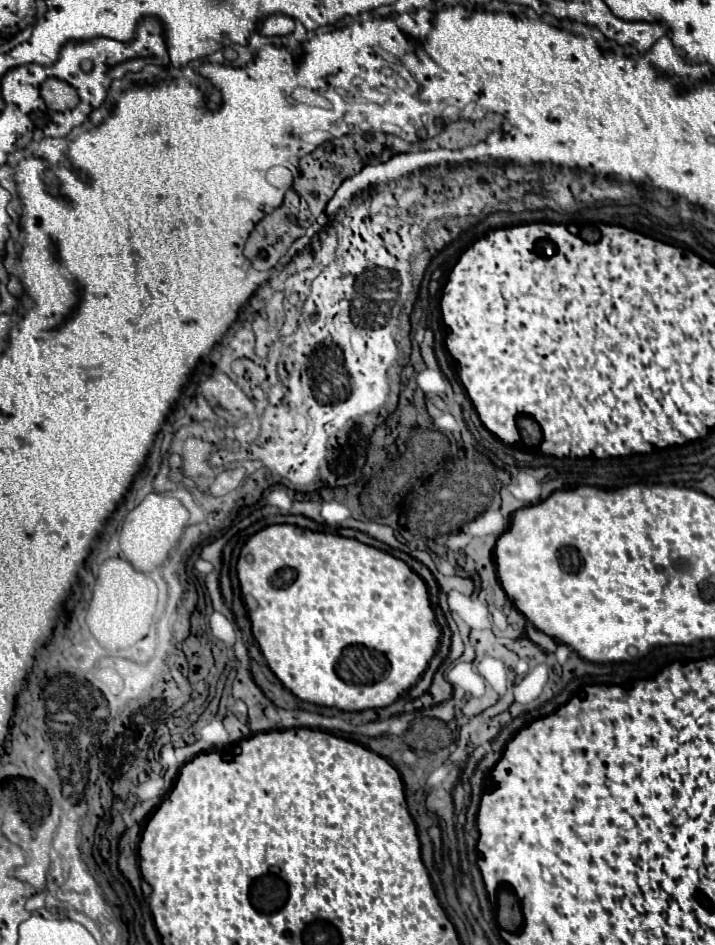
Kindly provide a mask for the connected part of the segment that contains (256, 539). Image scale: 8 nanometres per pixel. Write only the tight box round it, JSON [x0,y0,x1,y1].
[238,525,440,711]

